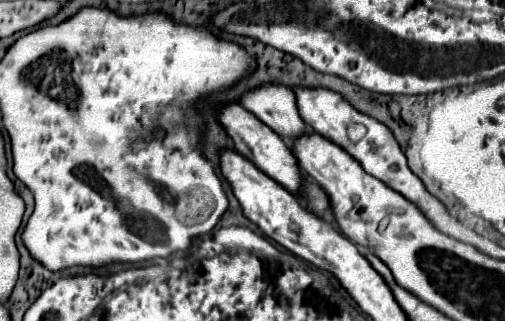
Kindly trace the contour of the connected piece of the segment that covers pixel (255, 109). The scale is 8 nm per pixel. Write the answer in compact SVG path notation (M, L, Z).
M262 84L240 96L240 104L260 122L272 128L288 146L310 128L298 114L294 92L282 84Z

